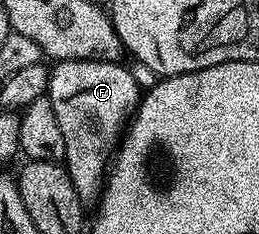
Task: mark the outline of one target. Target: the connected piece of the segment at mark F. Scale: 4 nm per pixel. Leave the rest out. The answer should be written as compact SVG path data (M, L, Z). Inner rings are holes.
M69 60L50 67L45 97L53 104L61 136L65 136L65 165L73 188L84 204L98 199L113 151L139 105L139 82L119 62Z

